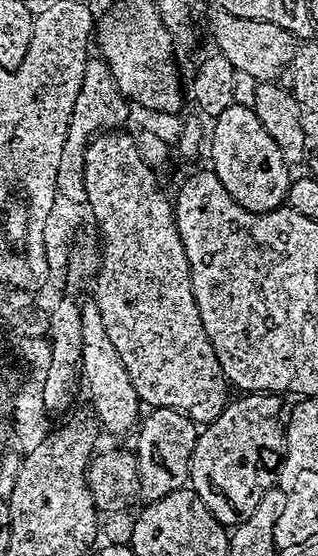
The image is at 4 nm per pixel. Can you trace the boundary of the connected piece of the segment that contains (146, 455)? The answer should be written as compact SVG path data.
M156 407L142 416L138 431L139 436L135 439L135 447L133 446L139 478L137 495L147 503L156 503L161 497L180 490L188 482L197 438L197 424L179 411Z

